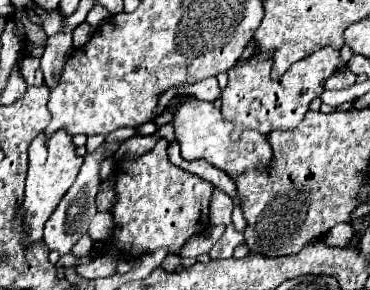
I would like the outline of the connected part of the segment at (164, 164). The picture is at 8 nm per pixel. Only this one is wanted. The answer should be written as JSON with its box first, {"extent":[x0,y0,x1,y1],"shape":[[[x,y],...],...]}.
{"extent":[112,138,216,258],"shape":[[[160,138],[150,152],[134,160],[118,162],[114,184],[116,202],[112,206],[112,244],[128,258],[150,254],[156,248],[178,254],[194,234],[208,228],[208,204],[214,190],[216,186],[212,182],[174,166],[168,158],[168,140]]]}

